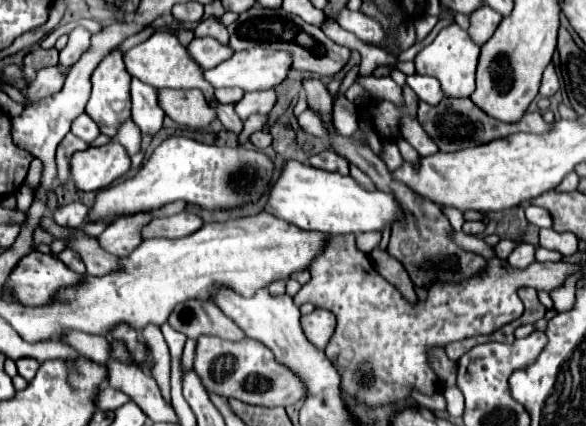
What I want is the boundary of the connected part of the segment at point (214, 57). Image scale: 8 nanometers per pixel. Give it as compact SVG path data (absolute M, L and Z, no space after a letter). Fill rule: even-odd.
M195 37L189 43L189 53L195 61L199 61L203 69L213 69L219 63L227 61L233 55L233 49L229 45L219 45L219 41L215 41L213 37Z

